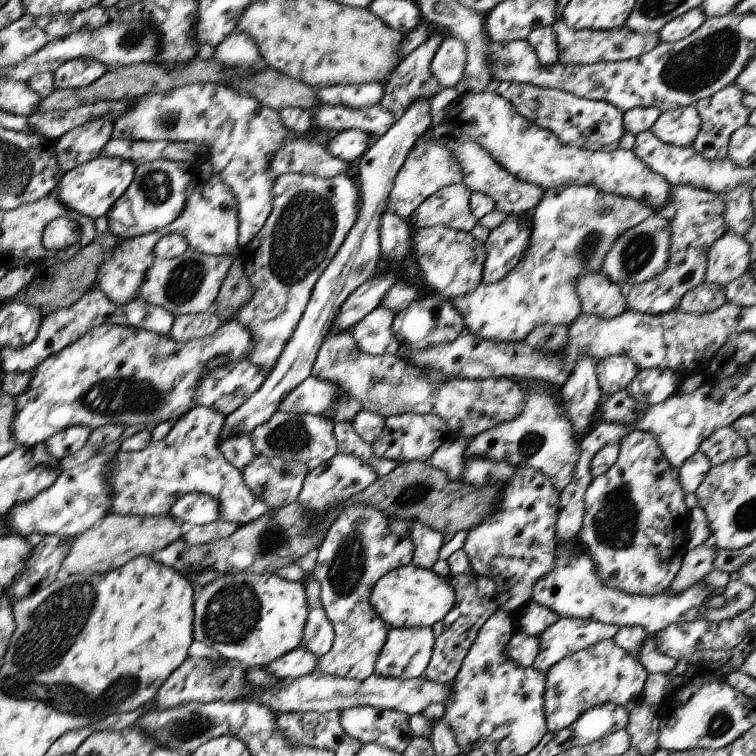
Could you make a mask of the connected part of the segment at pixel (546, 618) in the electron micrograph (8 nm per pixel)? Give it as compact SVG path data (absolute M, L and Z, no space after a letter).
M532 599L510 614L516 631L536 637L540 636L548 626L552 626L560 619L556 612L552 612L546 606L538 605Z

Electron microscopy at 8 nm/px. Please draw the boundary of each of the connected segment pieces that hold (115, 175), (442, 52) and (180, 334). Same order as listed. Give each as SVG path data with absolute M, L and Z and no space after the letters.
M98 156L86 164L82 164L73 170L65 172L59 180L58 200L70 210L83 216L97 219L107 217L110 208L124 195L124 192L132 184L137 165L130 160L119 157Z
M447 35L432 58L430 71L442 88L460 83L466 68L468 48L460 38Z
M213 309L199 314L179 315L174 320L169 337L176 342L200 340L214 334L221 324Z

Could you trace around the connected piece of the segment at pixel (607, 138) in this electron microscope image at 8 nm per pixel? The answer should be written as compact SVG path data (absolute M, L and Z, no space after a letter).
M502 82L495 92L504 96L520 116L556 134L560 144L590 151L614 151L619 148L620 138L624 136L624 111L608 102L576 97L557 89L538 87L529 83Z

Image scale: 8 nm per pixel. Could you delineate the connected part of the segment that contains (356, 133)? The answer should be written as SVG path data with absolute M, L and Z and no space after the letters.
M345 129L328 142L327 152L346 163L352 163L364 155L372 141L373 137L364 130Z

